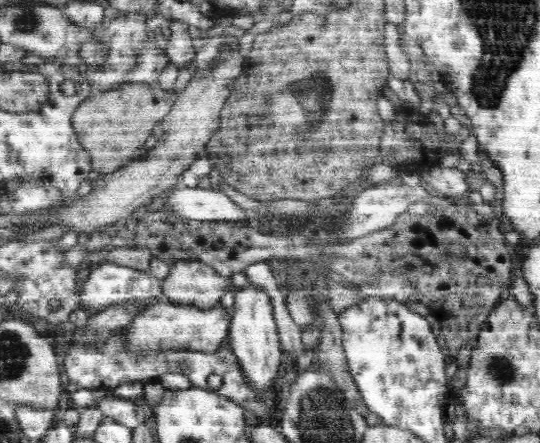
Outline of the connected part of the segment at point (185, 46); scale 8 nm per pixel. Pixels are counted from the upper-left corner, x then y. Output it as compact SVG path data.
M172 21L166 30L166 54L170 62L179 66L191 66L198 50L198 42L188 33L188 24Z

